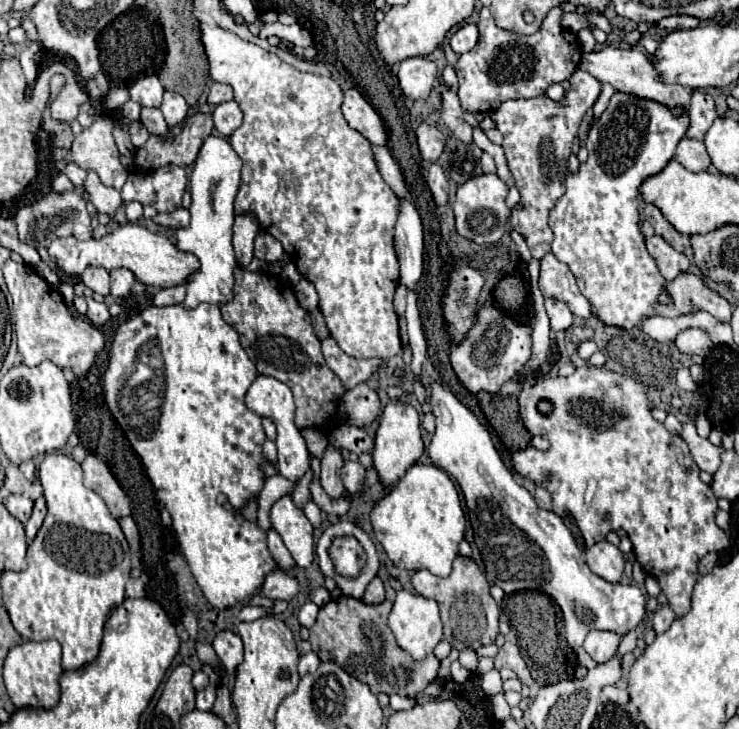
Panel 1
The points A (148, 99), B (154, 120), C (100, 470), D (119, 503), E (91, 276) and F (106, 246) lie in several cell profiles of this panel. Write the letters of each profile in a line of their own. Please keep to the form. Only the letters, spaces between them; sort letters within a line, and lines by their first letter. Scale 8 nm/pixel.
A
B
C D
E
F

